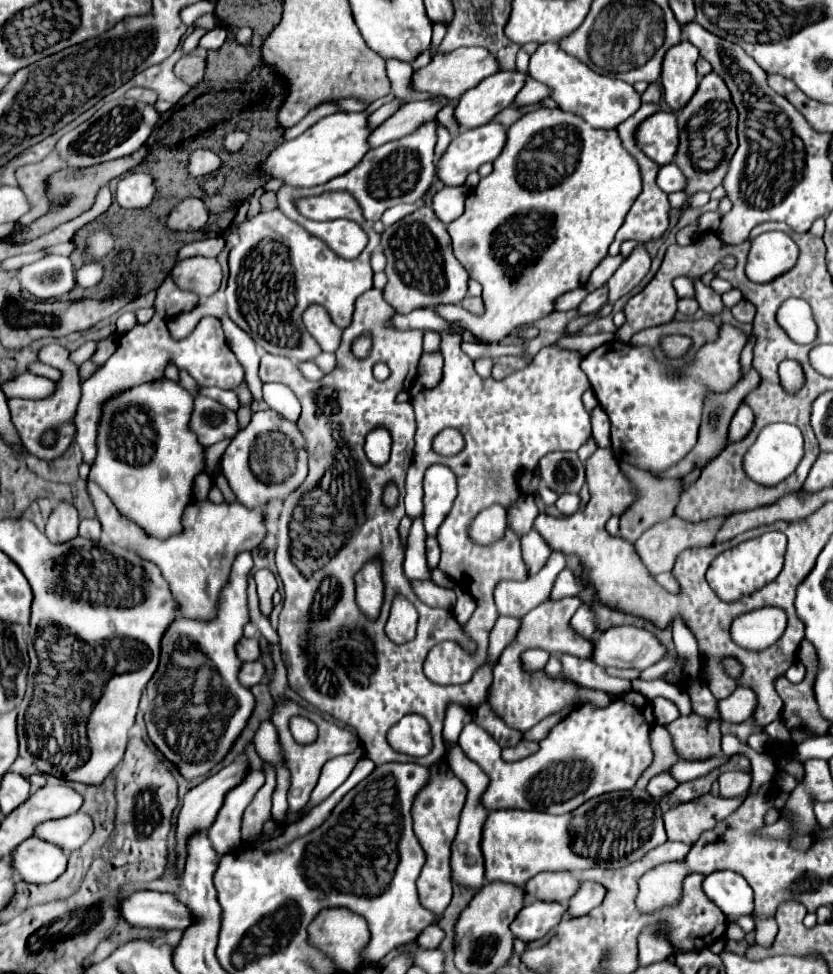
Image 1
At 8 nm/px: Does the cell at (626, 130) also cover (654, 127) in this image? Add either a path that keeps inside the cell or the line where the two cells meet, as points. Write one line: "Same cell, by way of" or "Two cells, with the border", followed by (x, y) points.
Two cells, with the border (660, 109), (659, 112), (648, 117), (636, 129), (635, 144), (639, 146), (646, 157), (649, 157), (661, 166)

